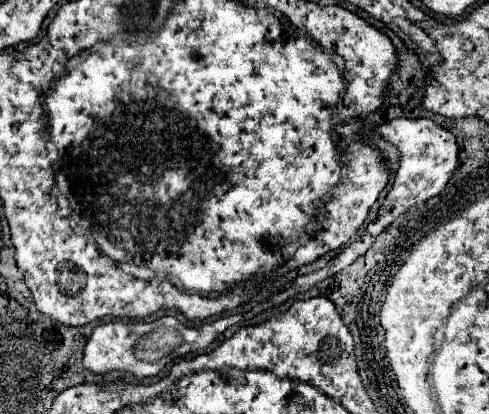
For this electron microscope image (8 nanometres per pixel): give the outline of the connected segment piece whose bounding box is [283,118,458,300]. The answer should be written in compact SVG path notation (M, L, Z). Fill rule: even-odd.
M398 118L398 120L392 120L392 122L386 122L386 124L378 126L378 132L400 150L400 168L398 168L398 172L394 176L394 184L392 184L392 188L390 188L390 192L388 192L388 196L384 200L386 206L380 206L380 214L378 214L376 222L370 224L370 230L362 238L358 238L356 242L352 242L350 246L346 246L338 254L338 262L332 260L328 266L320 270L298 276L289 288L283 289L288 291L288 300L290 297L307 291L328 276L333 276L334 272L340 272L348 264L352 264L358 256L362 256L372 246L374 238L386 226L390 226L400 214L404 214L408 208L416 206L418 202L426 202L432 196L436 196L438 192L442 192L442 188L446 186L446 182L450 180L450 176L452 176L452 172L454 172L454 168L458 164L458 144L456 144L454 134L444 130L440 124L436 124L432 120L426 120L426 118L416 118L416 120L412 120L412 118Z

